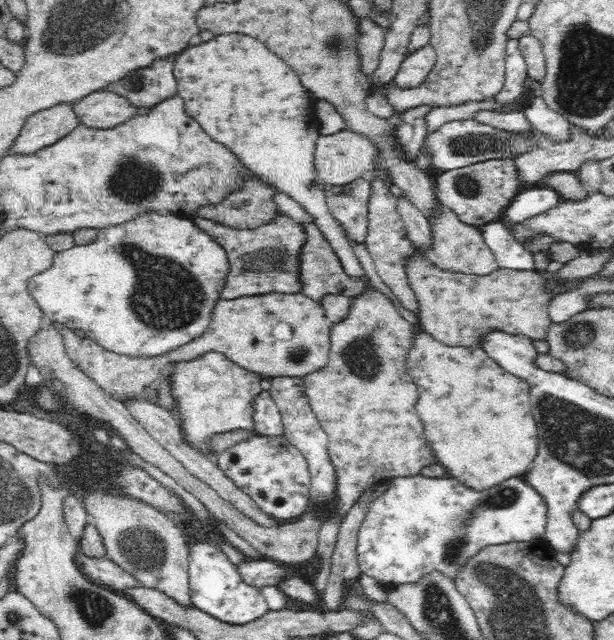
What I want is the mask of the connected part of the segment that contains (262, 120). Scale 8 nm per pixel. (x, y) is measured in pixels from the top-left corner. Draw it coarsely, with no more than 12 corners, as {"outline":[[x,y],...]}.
{"outline":[[220,35],[173,64],[187,114],[314,215],[316,97],[259,39]]}

